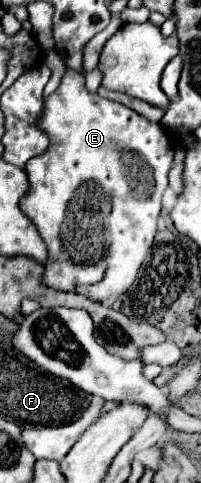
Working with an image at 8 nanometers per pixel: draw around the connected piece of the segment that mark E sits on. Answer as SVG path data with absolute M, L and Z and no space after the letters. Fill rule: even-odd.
M65 68L61 86L45 100L45 110L37 126L47 134L51 146L25 166L29 190L21 198L21 210L37 226L37 232L47 244L49 258L45 262L43 284L61 292L83 294L95 302L113 302L135 282L153 246L161 196L167 188L167 174L173 162L173 146L161 124L145 120L119 102L87 92L85 74L73 68ZM107 270L111 274L123 270L125 280L103 280Z

